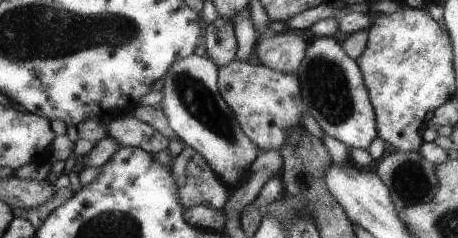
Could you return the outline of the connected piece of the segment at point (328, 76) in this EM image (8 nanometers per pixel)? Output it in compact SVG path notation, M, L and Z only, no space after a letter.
M335 36L315 37L307 43L302 61L298 67L298 81L302 101L306 113L314 118L321 130L328 136L342 142L349 151L351 149L365 149L368 143L376 137L375 110L370 107L370 92L365 83L362 83L359 64L344 53L343 47L338 44Z

